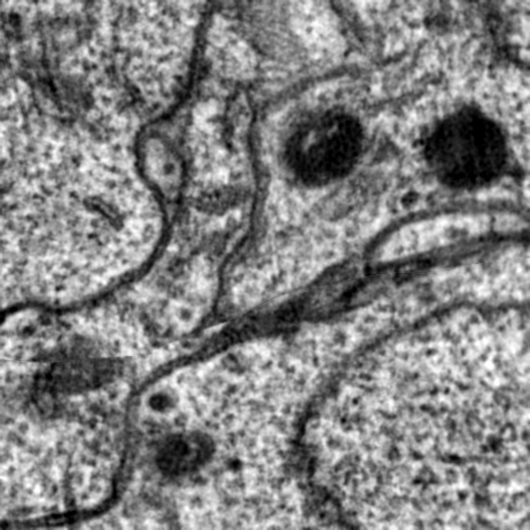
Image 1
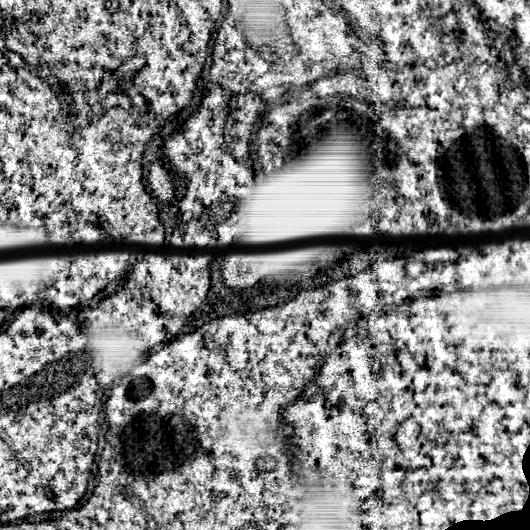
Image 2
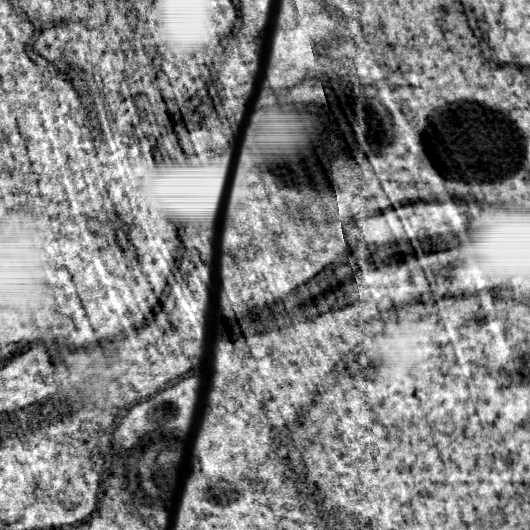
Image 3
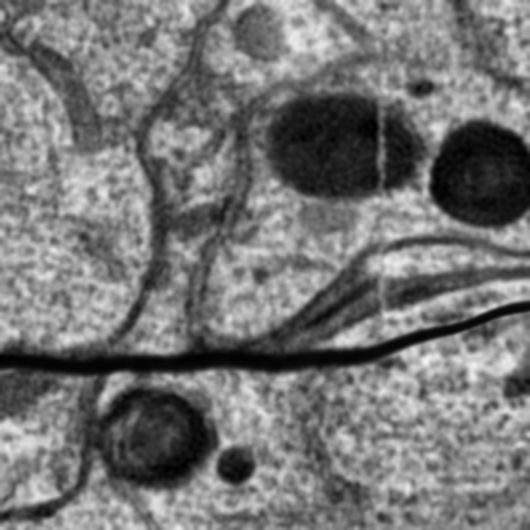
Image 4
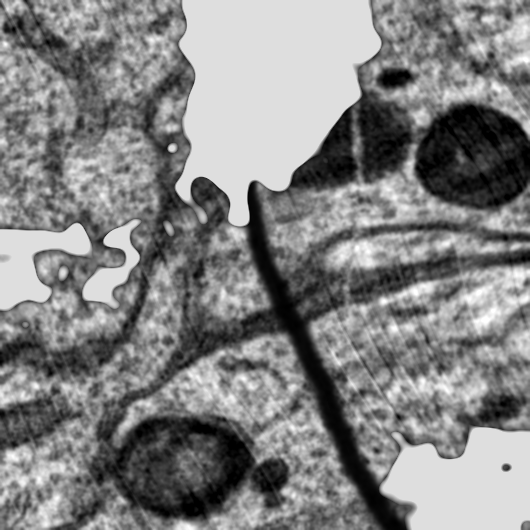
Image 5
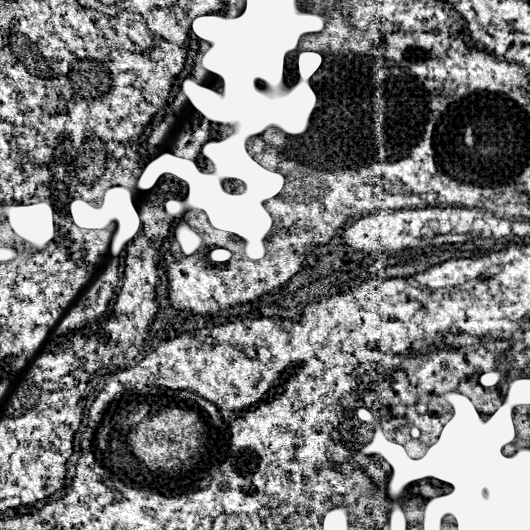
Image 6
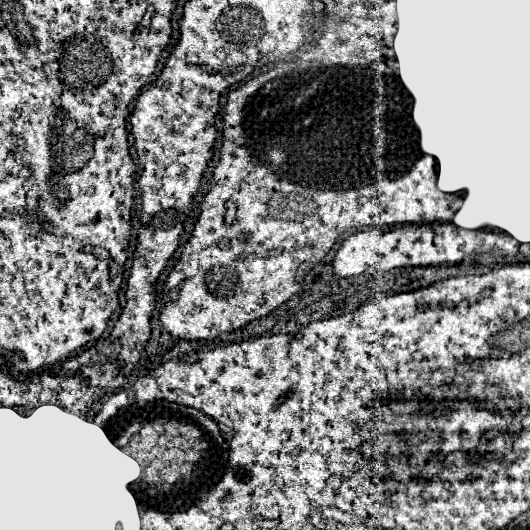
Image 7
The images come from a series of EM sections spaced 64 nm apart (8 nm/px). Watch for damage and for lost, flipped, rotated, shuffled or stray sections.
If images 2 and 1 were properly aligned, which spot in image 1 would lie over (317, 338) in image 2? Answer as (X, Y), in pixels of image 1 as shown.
(337, 361)

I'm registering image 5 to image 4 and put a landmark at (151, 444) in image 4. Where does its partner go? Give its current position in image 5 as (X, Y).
(181, 473)

